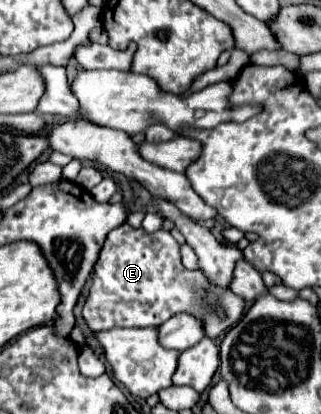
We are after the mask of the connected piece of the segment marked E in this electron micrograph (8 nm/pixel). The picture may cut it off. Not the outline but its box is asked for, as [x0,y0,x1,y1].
[82,223,244,339]

